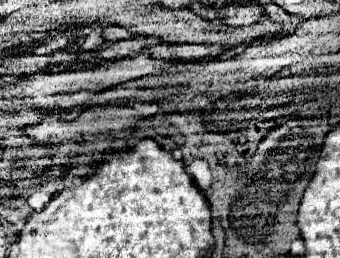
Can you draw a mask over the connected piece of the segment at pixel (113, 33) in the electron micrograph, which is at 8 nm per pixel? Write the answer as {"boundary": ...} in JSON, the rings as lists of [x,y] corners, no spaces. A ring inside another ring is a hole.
{"boundary":[[[109,25],[109,27],[105,27],[105,31],[103,31],[103,37],[105,37],[107,41],[115,43],[115,41],[119,41],[119,39],[127,39],[127,31],[125,31],[123,27]]]}

